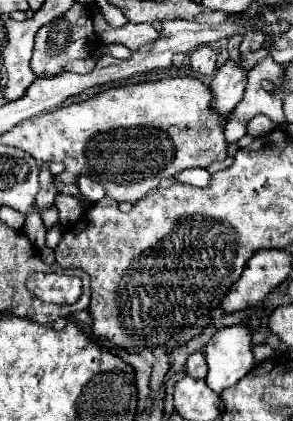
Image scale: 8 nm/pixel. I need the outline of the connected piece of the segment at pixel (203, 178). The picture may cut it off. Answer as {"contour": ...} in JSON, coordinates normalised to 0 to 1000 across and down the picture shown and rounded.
{"contour":[[[628,401],[614,406],[601,420],[594,420],[608,435],[628,435],[628,439],[662,439],[662,444],[703,444],[710,430],[717,430],[717,411],[703,401]]]}

